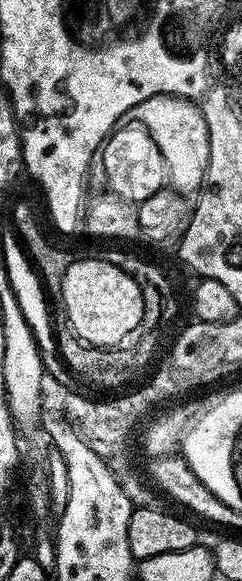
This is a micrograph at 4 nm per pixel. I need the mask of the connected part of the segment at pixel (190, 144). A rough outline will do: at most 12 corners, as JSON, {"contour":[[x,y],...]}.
{"contour":[[160,94],[136,113],[171,186],[203,186],[209,127],[199,106]]}

